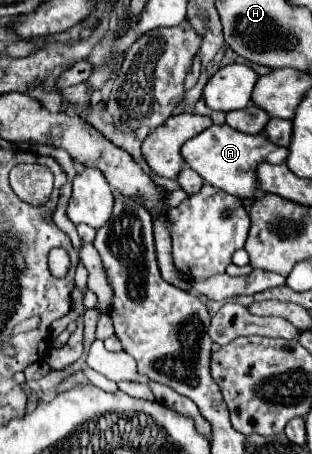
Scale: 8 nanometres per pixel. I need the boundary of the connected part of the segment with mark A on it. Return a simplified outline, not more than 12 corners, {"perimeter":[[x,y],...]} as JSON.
{"perimeter":[[211,125],[181,147],[205,181],[253,199],[257,165],[285,163],[265,133]]}

